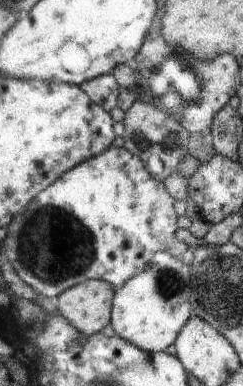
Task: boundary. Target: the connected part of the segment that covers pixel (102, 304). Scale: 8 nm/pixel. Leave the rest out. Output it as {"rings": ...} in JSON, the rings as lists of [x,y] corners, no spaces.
{"rings":[[[89,280],[68,289],[55,300],[61,313],[80,331],[95,335],[112,324],[119,287],[105,280]]]}

